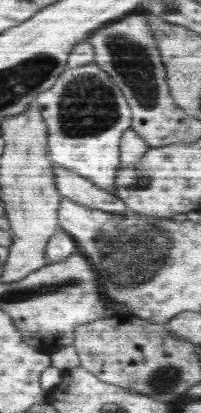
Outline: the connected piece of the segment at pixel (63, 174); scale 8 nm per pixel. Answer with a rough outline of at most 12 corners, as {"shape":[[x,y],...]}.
{"shape":[[54,166],[62,198],[100,211],[124,214],[114,194],[72,171]]}

